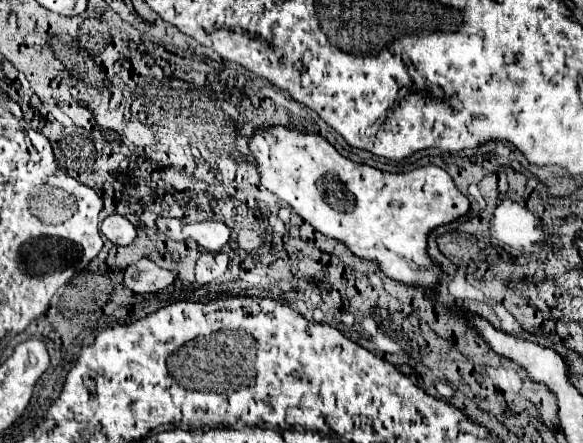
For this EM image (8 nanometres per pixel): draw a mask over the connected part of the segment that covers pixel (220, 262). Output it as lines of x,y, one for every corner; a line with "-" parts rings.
219,251
219,253
203,253
195,265
195,279
199,285
205,285
213,281
215,277
223,275
229,263
229,255

